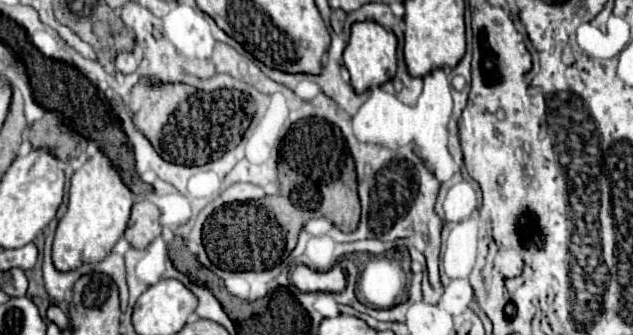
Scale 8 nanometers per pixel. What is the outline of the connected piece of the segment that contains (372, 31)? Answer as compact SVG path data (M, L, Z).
M356 21L344 49L344 65L350 71L350 83L358 93L390 81L396 75L396 35L376 21Z

